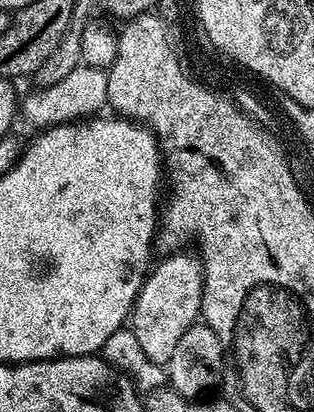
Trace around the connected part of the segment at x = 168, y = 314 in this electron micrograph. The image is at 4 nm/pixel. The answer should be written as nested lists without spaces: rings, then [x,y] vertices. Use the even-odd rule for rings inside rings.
[[[181,250],[171,253],[163,257],[164,260],[156,268],[154,266],[151,269],[136,296],[130,317],[130,327],[146,356],[163,366],[174,356],[178,340],[190,325],[197,323],[200,316],[204,268],[199,255],[187,252]]]

